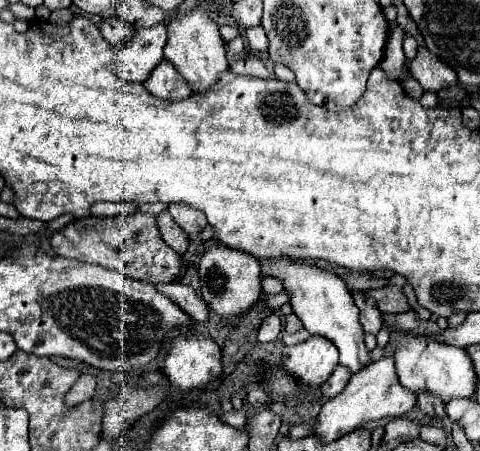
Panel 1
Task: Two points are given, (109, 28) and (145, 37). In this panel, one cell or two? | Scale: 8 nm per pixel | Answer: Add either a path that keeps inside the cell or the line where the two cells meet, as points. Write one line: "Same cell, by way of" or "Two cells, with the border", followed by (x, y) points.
Two cells, with the border (116, 49), (122, 48), (133, 37), (133, 34), (135, 34), (135, 29)

